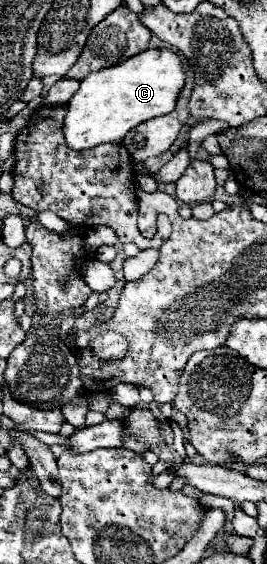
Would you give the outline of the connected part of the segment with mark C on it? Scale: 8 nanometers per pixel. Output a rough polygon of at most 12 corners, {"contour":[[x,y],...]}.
{"contour":[[150,48],[86,76],[68,102],[72,150],[170,114],[180,56]]}

